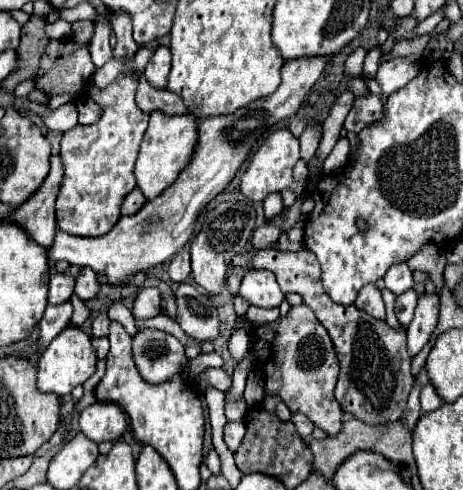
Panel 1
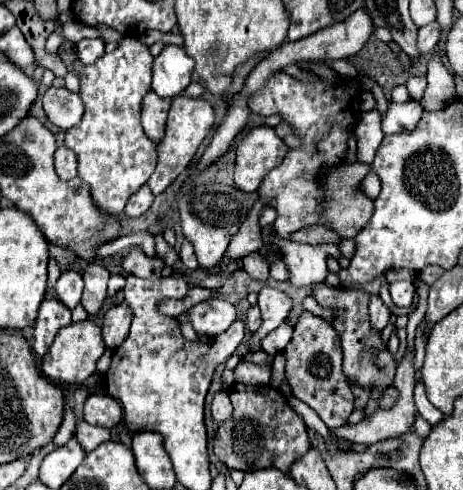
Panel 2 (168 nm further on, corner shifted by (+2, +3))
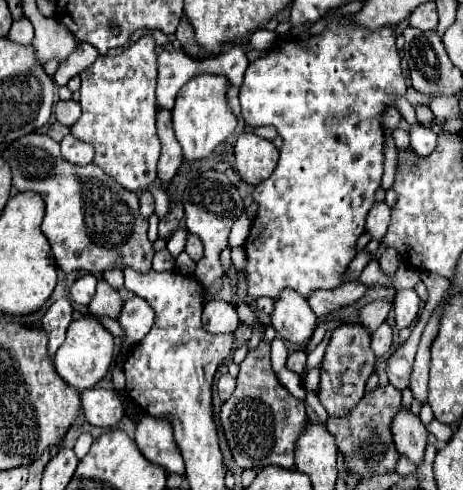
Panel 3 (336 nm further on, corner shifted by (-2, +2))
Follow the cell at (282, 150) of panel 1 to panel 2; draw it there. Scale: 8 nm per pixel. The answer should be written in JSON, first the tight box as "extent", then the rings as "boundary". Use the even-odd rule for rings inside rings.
{"extent":[233,126,287,192],"boundary":[[[259,126],[237,144],[233,180],[243,192],[257,192],[259,182],[267,176],[267,172],[283,162],[287,146],[273,132],[273,128]]]}

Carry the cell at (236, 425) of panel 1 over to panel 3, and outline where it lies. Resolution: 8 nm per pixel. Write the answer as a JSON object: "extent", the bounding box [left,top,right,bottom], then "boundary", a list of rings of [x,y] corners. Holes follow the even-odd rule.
{"extent":[217,373,235,403],"boundary":[[[227,373],[221,375],[221,379],[219,379],[219,383],[217,383],[217,391],[219,391],[219,399],[221,399],[221,403],[225,403],[225,401],[231,397],[233,389],[235,389],[235,379],[229,377]]]}

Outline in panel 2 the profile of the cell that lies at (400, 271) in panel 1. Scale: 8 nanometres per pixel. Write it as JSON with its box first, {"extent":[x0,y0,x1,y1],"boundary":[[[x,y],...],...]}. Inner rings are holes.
{"extent":[391,282,415,308],"boundary":[[[393,282],[391,284],[391,298],[395,306],[409,308],[413,304],[413,296],[415,296],[413,282]]]}

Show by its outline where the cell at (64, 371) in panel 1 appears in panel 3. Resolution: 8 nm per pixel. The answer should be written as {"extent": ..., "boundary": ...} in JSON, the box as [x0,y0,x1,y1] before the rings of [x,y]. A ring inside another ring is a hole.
{"extent":[55,315,113,391],"boundary":[[[83,315],[81,319],[73,321],[67,329],[67,337],[63,341],[63,345],[59,347],[59,351],[55,353],[55,371],[57,375],[69,383],[71,387],[83,391],[93,387],[97,381],[101,381],[105,377],[105,373],[109,371],[111,363],[113,363],[113,335],[93,317]]]}

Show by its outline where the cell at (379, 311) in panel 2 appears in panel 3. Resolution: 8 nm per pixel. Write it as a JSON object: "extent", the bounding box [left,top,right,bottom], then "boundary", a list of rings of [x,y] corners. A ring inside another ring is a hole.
{"extent":[371,321,393,355],"boundary":[[[385,321],[371,337],[371,349],[375,351],[375,355],[385,355],[393,345],[393,329],[391,325]]]}

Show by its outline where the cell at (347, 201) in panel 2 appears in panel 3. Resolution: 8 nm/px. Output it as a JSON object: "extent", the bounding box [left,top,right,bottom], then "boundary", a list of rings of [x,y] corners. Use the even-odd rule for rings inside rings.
{"extent":[367,201,389,239],"boundary":[[[375,201],[371,211],[367,213],[367,233],[371,239],[381,239],[389,225],[389,207],[385,201]]]}

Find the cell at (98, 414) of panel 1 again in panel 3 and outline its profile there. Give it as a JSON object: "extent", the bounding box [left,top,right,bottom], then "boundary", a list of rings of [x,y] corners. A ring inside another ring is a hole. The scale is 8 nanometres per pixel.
{"extent":[81,389,123,427],"boundary":[[[85,389],[81,393],[85,419],[91,425],[113,427],[123,417],[123,403],[115,389]]]}

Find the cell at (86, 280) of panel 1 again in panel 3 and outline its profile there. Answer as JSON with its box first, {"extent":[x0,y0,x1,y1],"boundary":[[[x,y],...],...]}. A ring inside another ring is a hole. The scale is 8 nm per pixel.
{"extent":[89,279,123,319],"boundary":[[[99,279],[97,293],[89,303],[89,313],[93,313],[93,315],[109,315],[109,317],[115,319],[119,315],[121,305],[123,305],[121,295],[105,279]]]}

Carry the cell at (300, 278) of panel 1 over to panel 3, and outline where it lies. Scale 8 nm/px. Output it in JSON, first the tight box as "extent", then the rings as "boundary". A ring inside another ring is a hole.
{"extent":[359,301,391,333],"boundary":[[[373,301],[369,305],[365,305],[361,311],[359,311],[359,323],[363,323],[363,327],[369,331],[369,333],[375,333],[377,327],[387,319],[387,313],[391,309],[391,303],[387,301]]]}

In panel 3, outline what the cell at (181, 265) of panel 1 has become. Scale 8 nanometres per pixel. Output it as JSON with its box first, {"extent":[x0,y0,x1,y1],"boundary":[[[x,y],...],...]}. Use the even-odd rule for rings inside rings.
{"extent":[185,233,203,263],"boundary":[[[189,233],[189,235],[187,235],[185,253],[187,253],[195,263],[203,257],[203,243],[201,243],[201,239],[199,239],[197,235],[193,235],[193,233]]]}

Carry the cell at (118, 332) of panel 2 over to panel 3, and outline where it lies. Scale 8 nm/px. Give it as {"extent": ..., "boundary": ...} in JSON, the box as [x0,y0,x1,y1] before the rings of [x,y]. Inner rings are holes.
{"extent":[117,297,153,351],"boundary":[[[131,297],[123,303],[117,321],[123,329],[121,349],[125,351],[127,347],[139,343],[149,333],[153,325],[153,309],[141,297]]]}

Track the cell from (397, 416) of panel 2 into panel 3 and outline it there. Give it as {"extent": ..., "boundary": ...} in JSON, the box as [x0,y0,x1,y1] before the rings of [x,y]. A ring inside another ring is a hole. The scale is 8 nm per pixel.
{"extent":[391,407,427,463],"boundary":[[[401,407],[391,421],[391,435],[395,449],[401,455],[405,455],[413,463],[419,463],[423,459],[423,451],[427,445],[427,429],[421,423],[419,415],[415,415],[411,409]]]}

